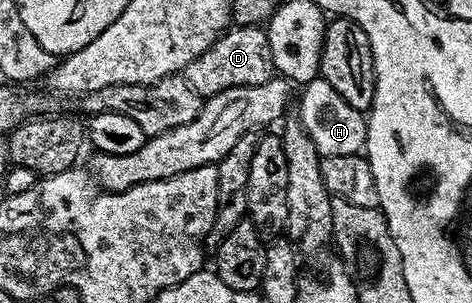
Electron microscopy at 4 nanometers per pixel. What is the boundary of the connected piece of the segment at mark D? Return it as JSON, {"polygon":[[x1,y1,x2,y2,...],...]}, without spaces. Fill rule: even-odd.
{"polygon":[[235,24,218,37,216,43,204,51,204,55,196,55,196,59,188,63,184,76,204,99,232,87,256,87,256,83,268,83,268,79,276,74,272,63,272,47,268,47,265,28,261,24]]}

